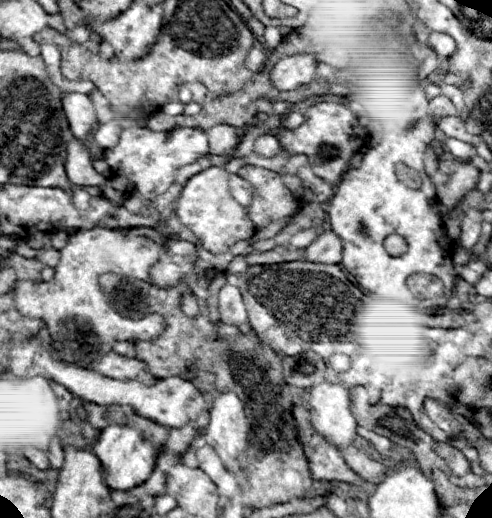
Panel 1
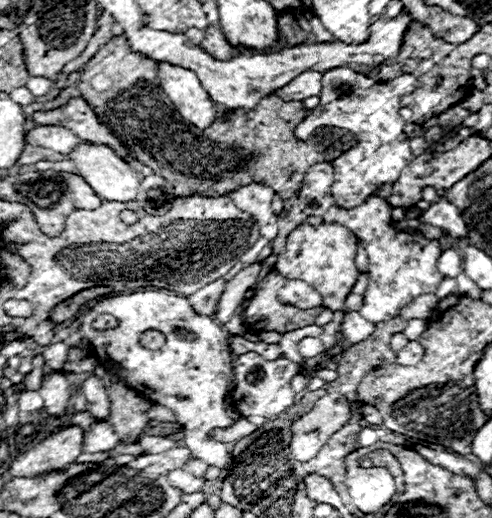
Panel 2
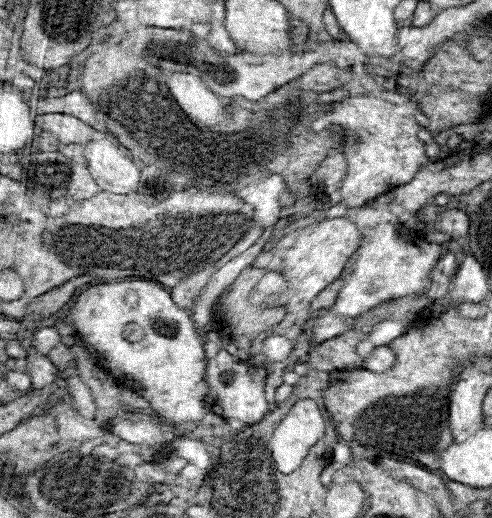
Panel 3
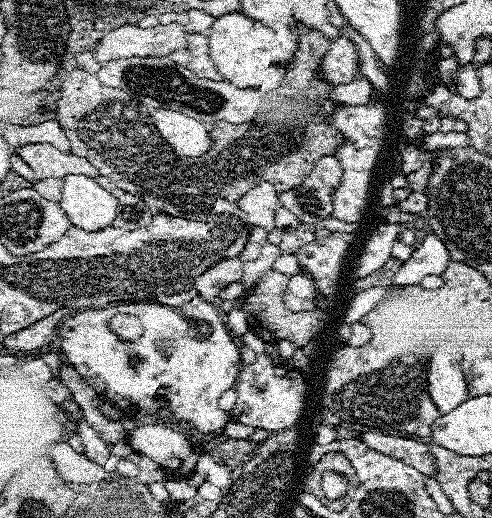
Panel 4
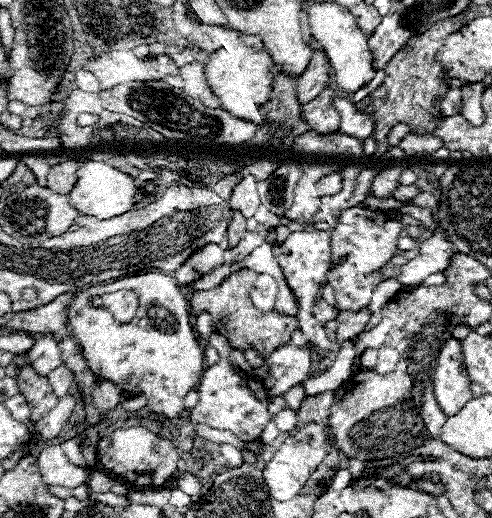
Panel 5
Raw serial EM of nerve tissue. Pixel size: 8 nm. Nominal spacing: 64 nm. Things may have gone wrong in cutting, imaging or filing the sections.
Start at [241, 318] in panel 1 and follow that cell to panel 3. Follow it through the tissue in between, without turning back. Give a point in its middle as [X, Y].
[266, 192]

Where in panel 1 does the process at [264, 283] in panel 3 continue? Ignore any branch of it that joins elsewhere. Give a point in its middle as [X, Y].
[240, 191]

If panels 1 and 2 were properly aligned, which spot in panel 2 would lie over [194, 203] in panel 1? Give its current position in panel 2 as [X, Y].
[339, 253]

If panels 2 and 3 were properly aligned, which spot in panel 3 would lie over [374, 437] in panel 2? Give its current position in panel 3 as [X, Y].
[347, 449]

